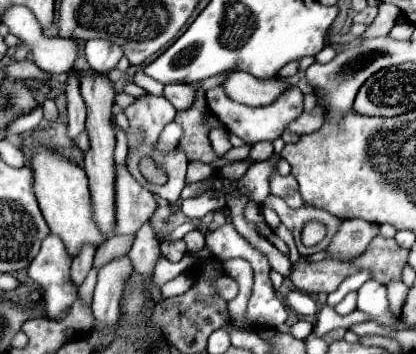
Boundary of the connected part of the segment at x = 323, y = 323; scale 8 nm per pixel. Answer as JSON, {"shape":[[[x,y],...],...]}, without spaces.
{"shape":[[[323,306],[321,309],[318,321],[316,325],[315,335],[316,337],[322,337],[329,331],[335,328],[345,328],[349,329],[352,325],[356,323],[363,323],[370,321],[370,317],[357,309],[346,316],[338,315],[334,308],[330,308],[328,306]]]}

